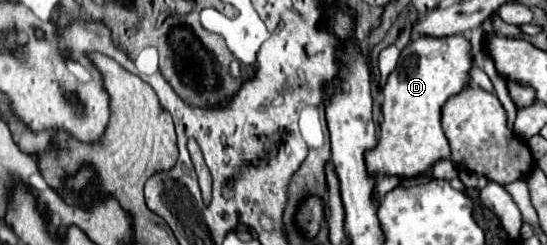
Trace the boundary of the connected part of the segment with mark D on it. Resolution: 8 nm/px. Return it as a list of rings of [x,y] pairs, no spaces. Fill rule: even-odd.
[[[416,34],[400,52],[396,70],[382,86],[384,106],[380,122],[380,140],[374,150],[366,152],[370,174],[414,178],[428,172],[440,158],[450,158],[450,144],[440,126],[442,106],[446,100],[470,84],[472,46],[462,34],[456,36],[422,36]]]

